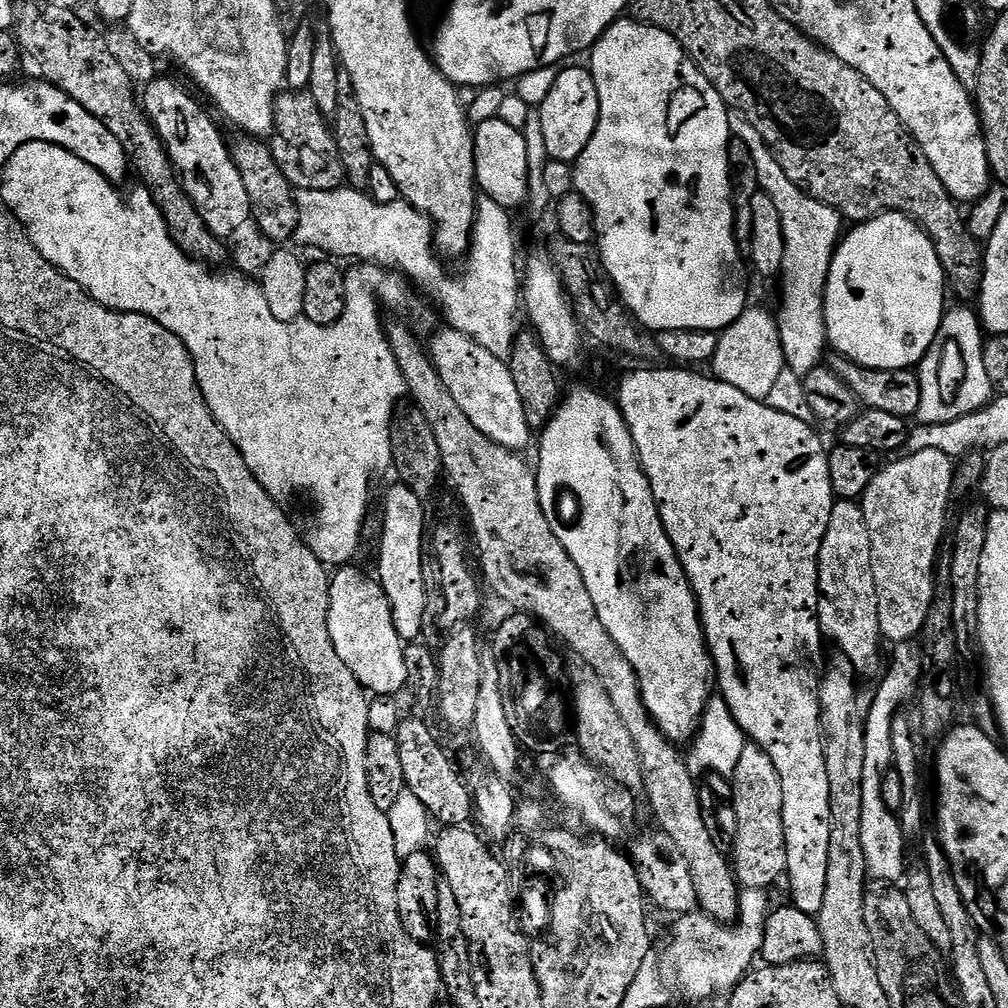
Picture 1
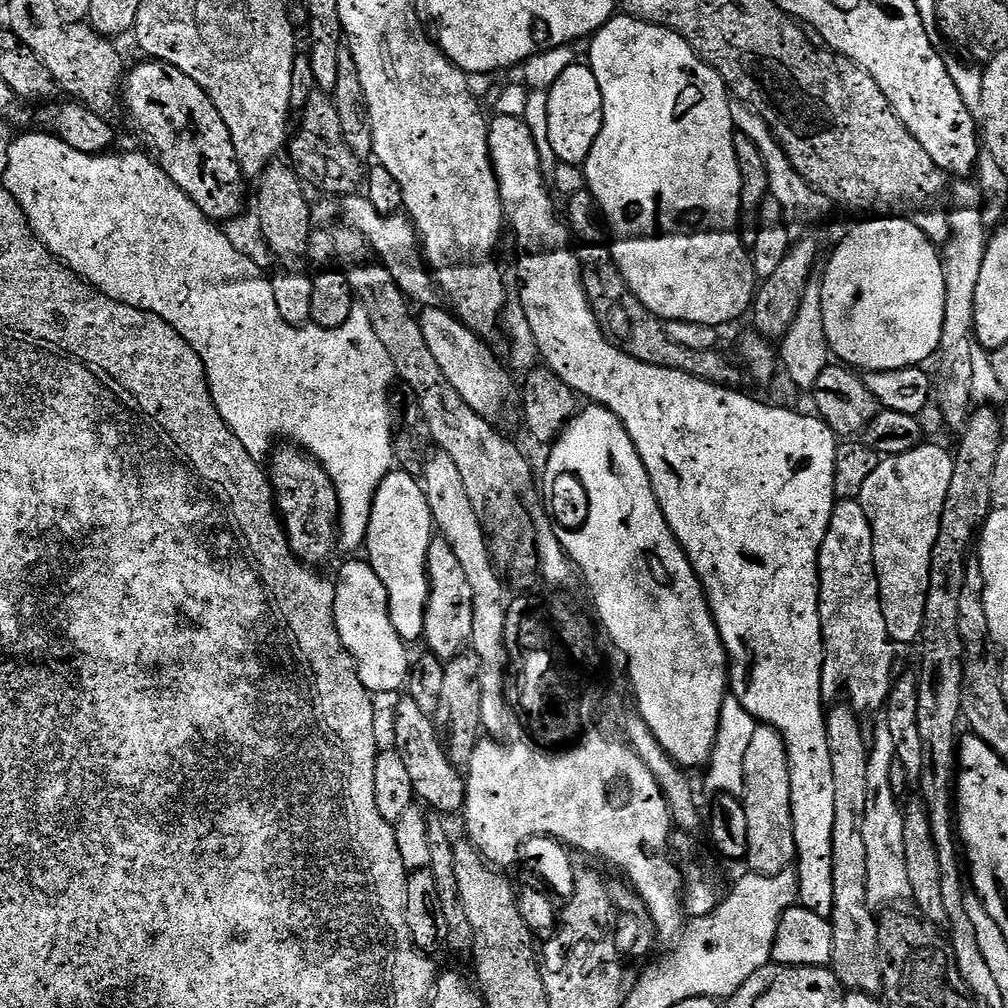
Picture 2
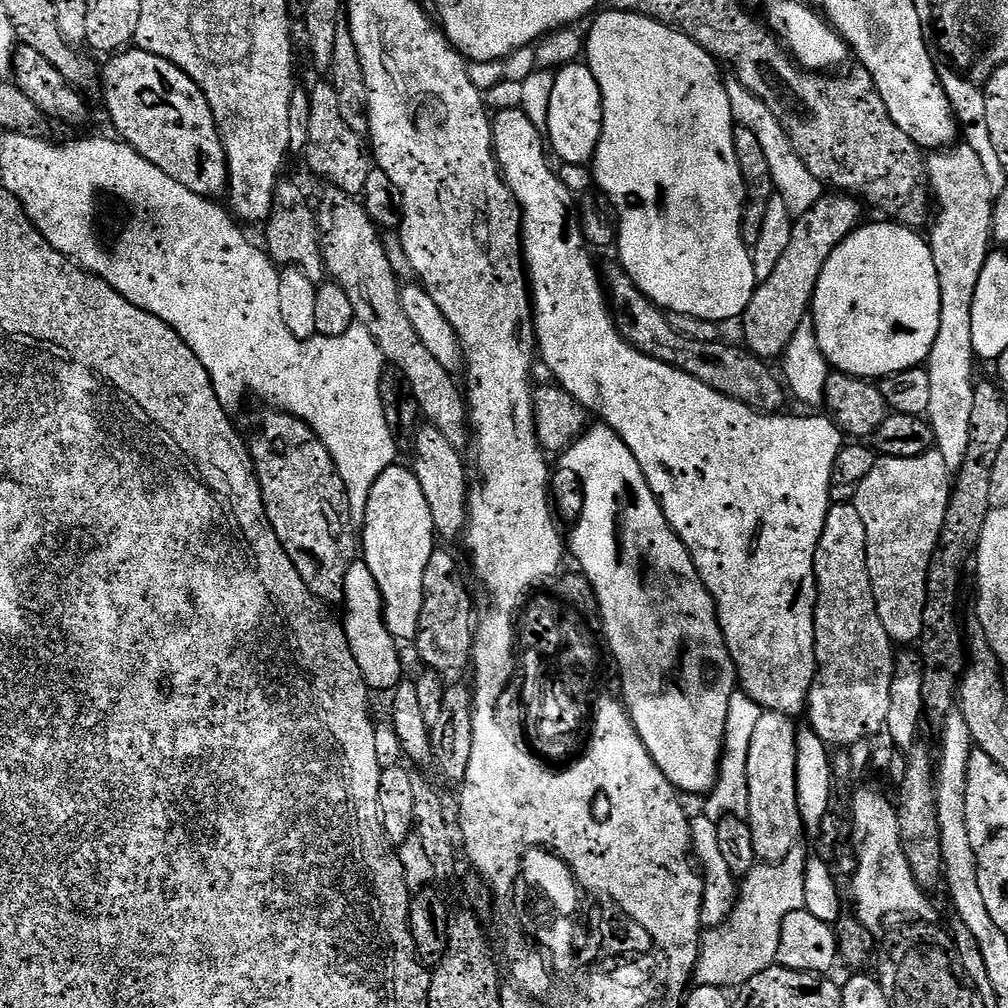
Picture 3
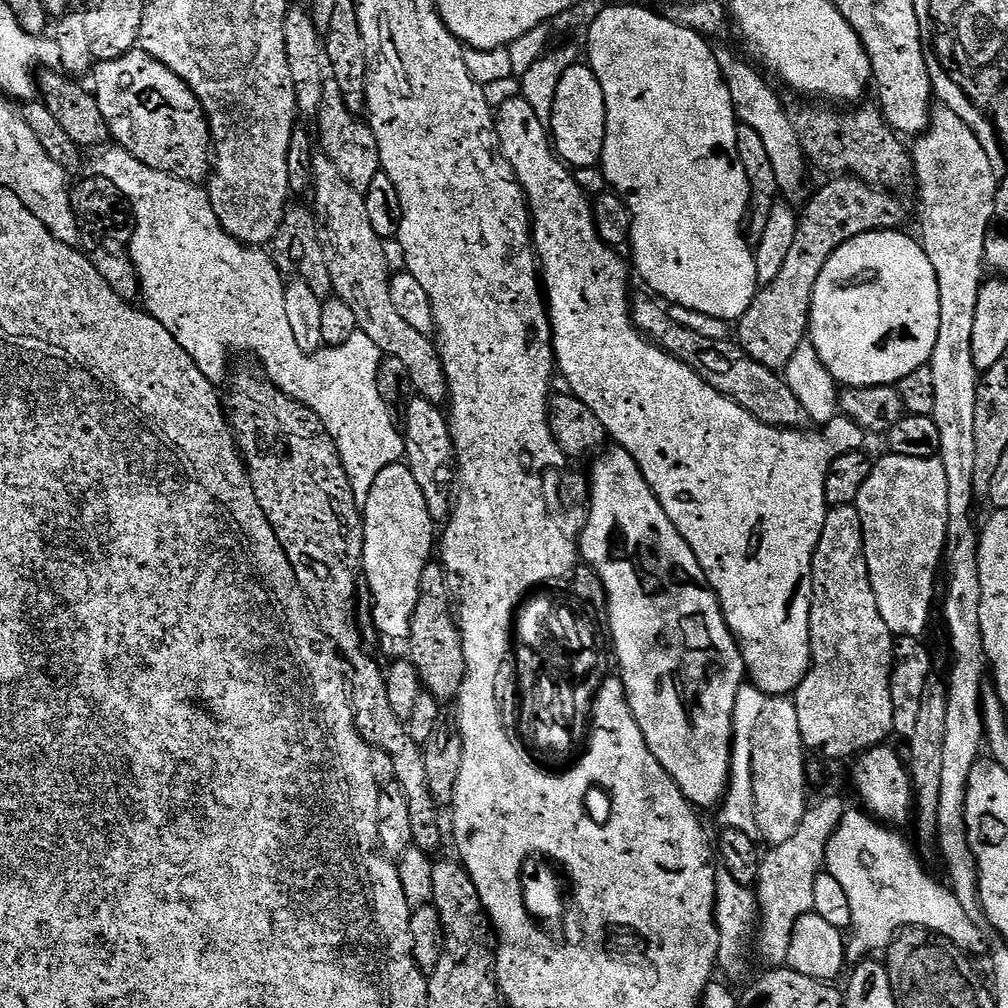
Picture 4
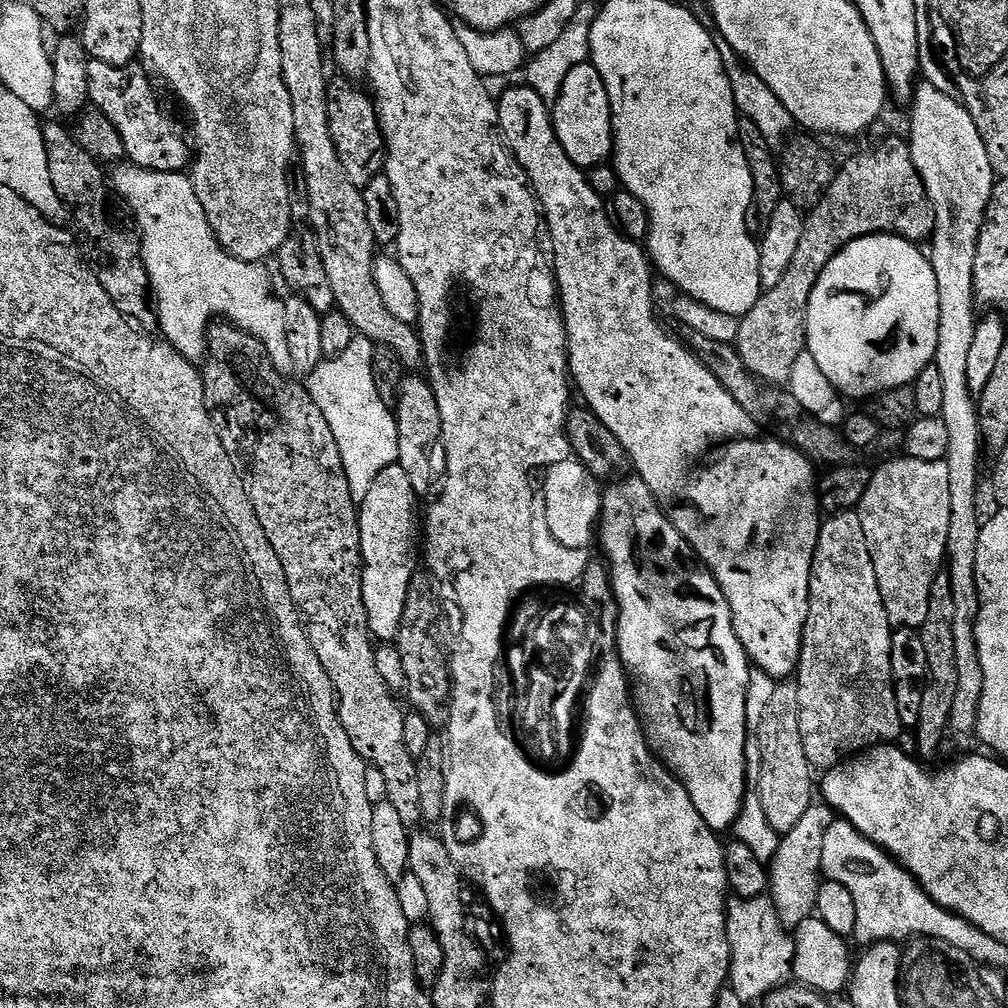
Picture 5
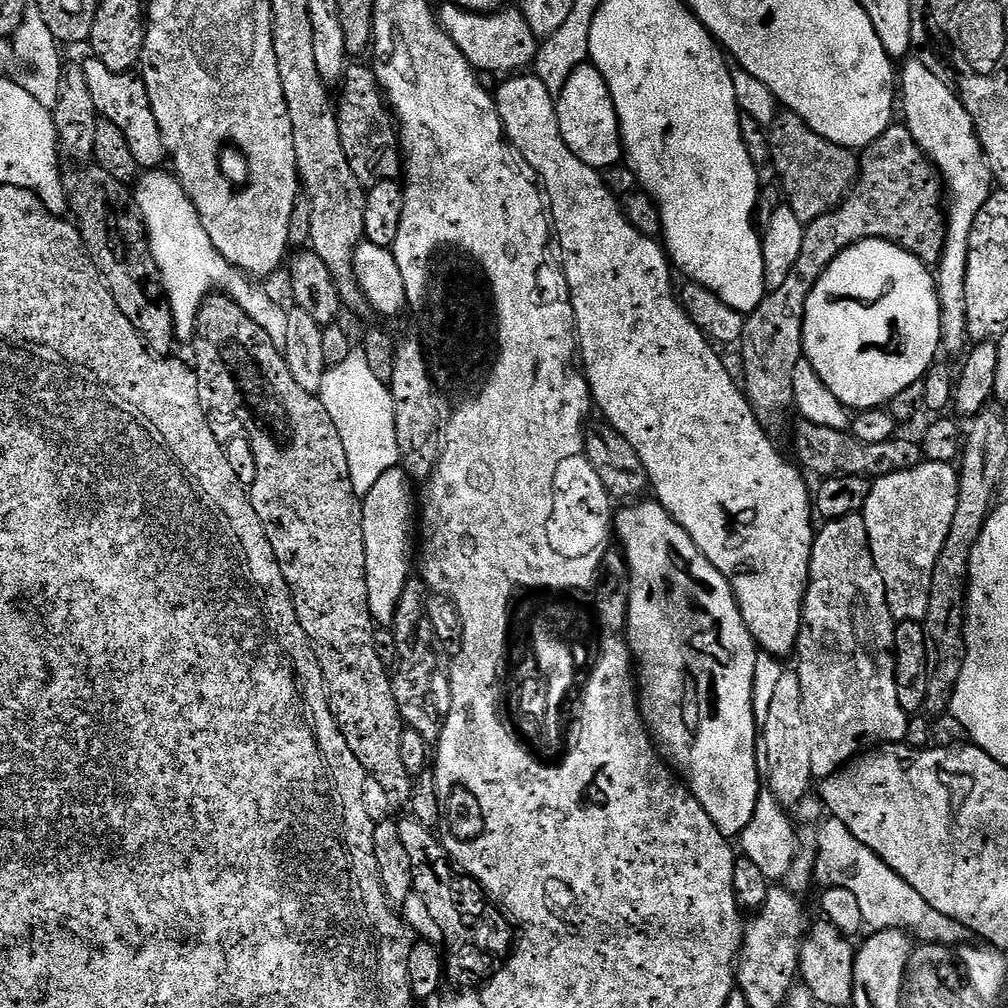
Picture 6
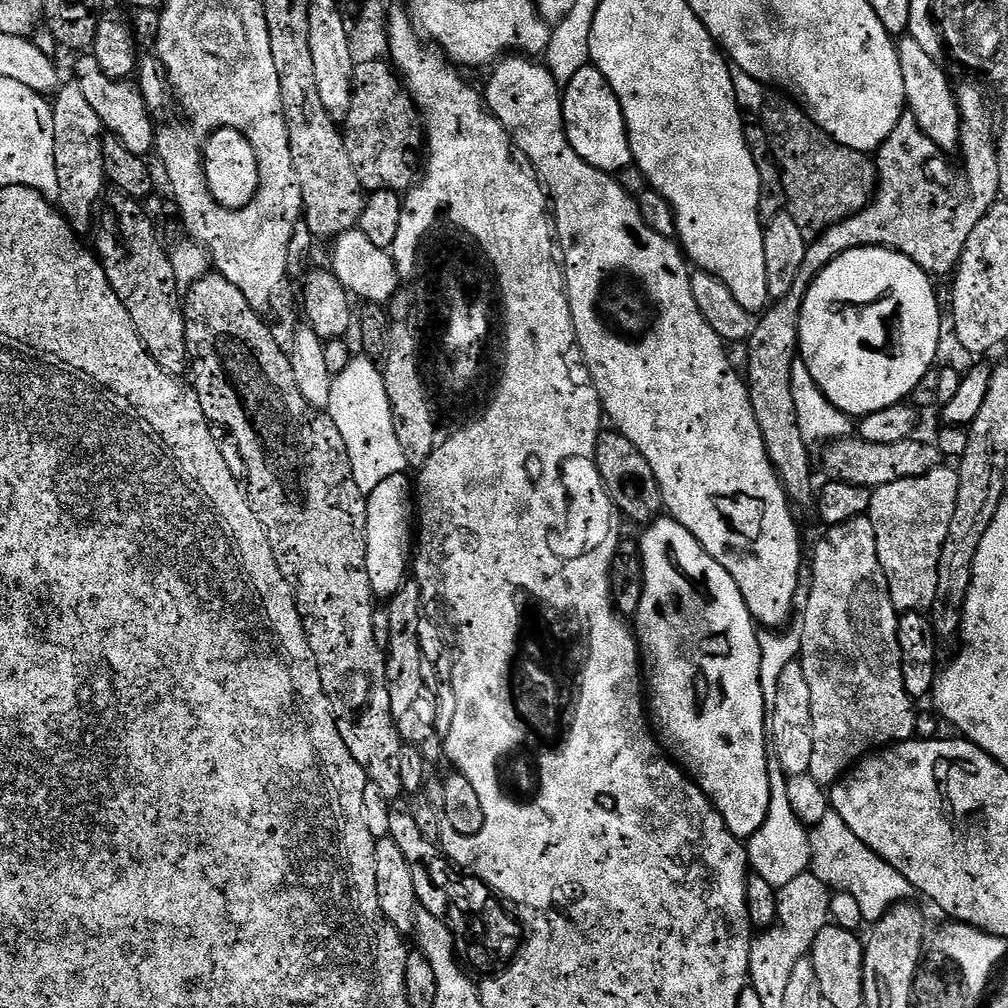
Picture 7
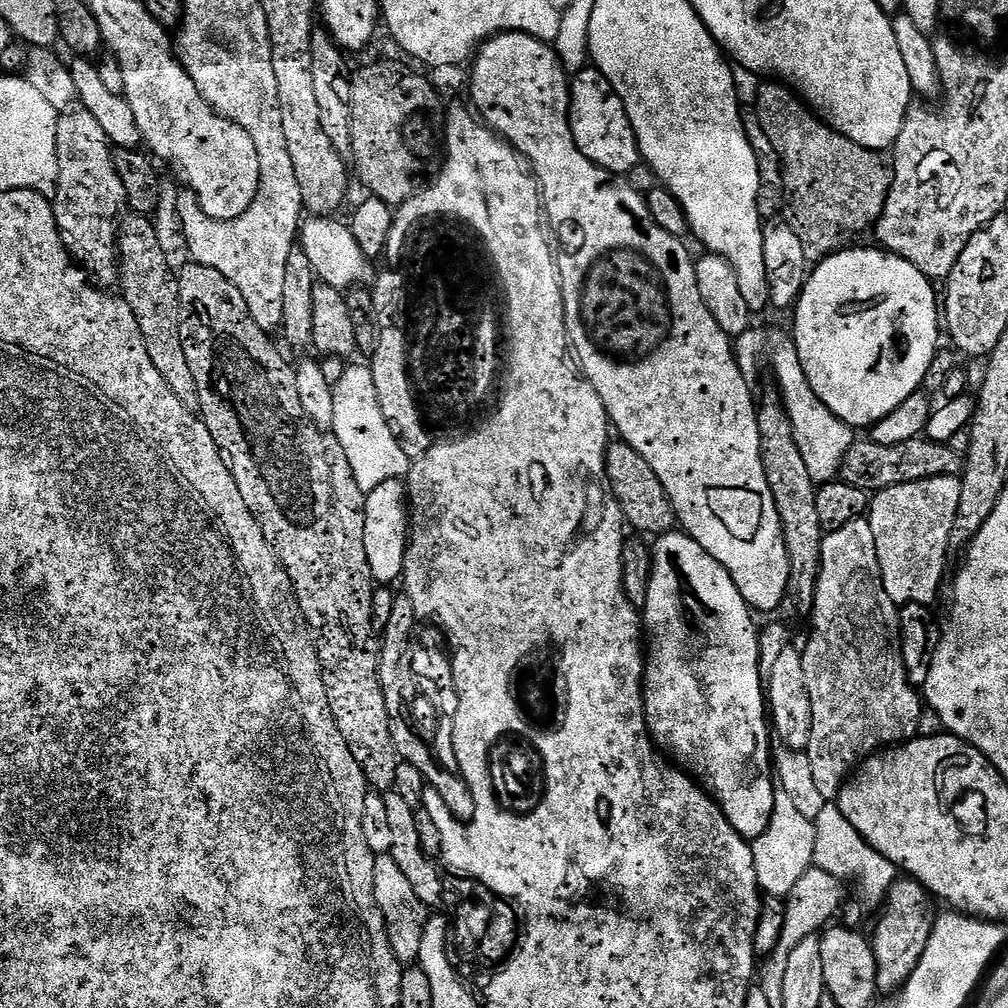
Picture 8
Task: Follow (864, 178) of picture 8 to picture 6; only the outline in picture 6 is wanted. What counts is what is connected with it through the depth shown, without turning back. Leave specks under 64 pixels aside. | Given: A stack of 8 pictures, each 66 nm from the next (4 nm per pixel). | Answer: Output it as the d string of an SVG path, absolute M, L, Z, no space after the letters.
M787 110L777 111L772 123L767 125L766 135L768 138L768 154L770 157L770 168L778 181L779 191L786 199L786 207L794 210L794 214L805 226L813 220L822 218L822 214L832 212L836 209L844 197L852 190L853 184L858 179L858 156L855 151L838 146L810 130L802 118L798 118Z

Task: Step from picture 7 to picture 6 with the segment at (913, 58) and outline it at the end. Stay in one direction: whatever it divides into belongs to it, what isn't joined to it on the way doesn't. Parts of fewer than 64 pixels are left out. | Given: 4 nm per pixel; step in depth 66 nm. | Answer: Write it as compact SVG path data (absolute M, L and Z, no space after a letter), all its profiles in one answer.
M908 58L903 61L902 67L898 72L898 96L902 101L902 108L904 104L904 117L902 117L903 123L906 125L909 134L912 136L912 140L916 145L919 146L924 155L928 157L931 161L932 166L938 173L940 180L942 181L943 187L946 189L946 231L944 233L944 249L940 255L940 262L938 265L938 271L935 273L934 279L936 282L936 295L940 298L940 338L945 349L949 348L952 352L963 353L965 351L964 344L968 340L968 327L966 326L966 310L964 309L964 299L966 298L966 262L968 261L968 247L970 246L970 234L974 230L974 222L978 218L978 214L982 210L982 206L986 206L986 202L992 197L994 191L994 181L992 179L992 172L988 168L988 162L984 159L984 151L980 145L980 140L976 136L976 128L972 124L972 119L970 114L962 106L959 95L947 84L946 81L940 77L941 73L939 71L931 72L926 70L924 65L924 60L918 58L918 60L912 60L913 58Z

